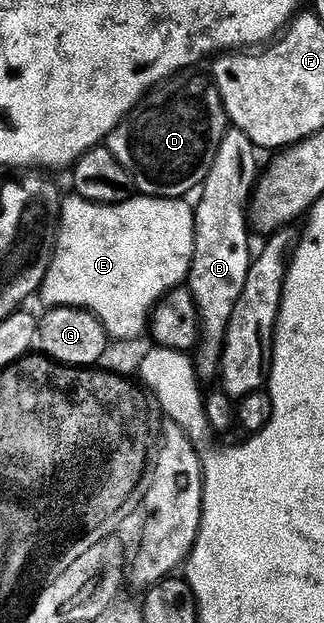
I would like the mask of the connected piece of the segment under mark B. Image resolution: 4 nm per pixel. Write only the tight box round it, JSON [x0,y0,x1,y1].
[189,129,259,362]

